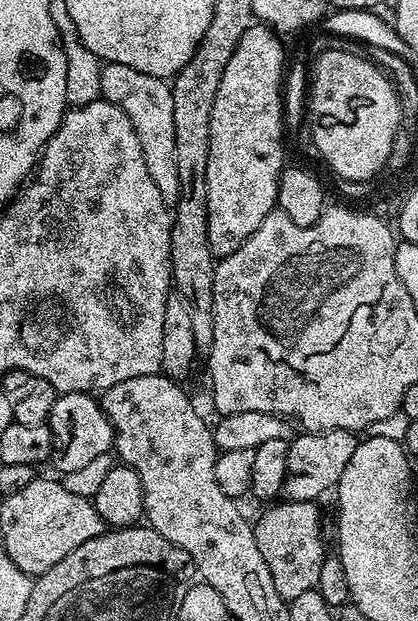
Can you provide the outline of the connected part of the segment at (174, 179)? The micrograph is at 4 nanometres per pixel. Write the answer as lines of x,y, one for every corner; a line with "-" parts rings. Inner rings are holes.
105,64
101,68
100,95
103,100
114,103
126,111
130,123
134,123
134,135
142,143
142,159
146,159
146,171
154,179
154,187
170,207
178,199
178,162
174,156
174,95
171,84
165,78
142,75
134,67

